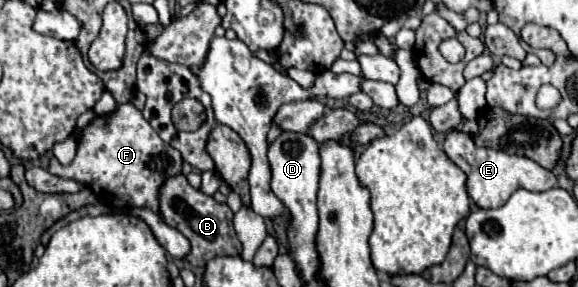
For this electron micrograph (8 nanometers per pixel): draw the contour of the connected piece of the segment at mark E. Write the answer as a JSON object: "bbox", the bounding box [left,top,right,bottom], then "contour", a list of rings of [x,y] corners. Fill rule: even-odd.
{"bbox":[444,130,556,208],"contour":[[[452,130],[450,134],[446,134],[444,152],[466,174],[466,178],[468,178],[466,180],[468,196],[480,208],[498,208],[498,206],[502,206],[512,196],[512,192],[516,188],[542,192],[542,190],[550,190],[550,188],[556,186],[556,176],[550,170],[536,164],[534,160],[530,160],[526,156],[512,156],[512,154],[502,152],[502,150],[478,148],[474,144],[472,136],[462,132],[462,130]]]}

